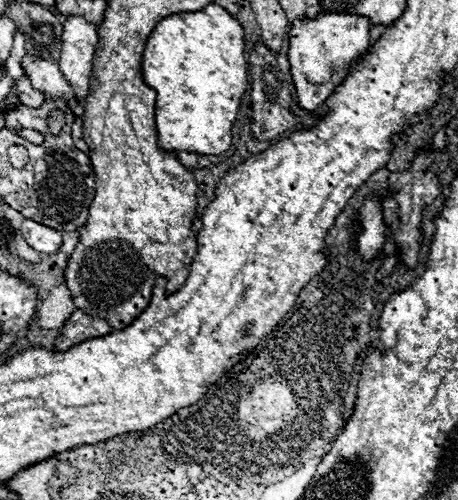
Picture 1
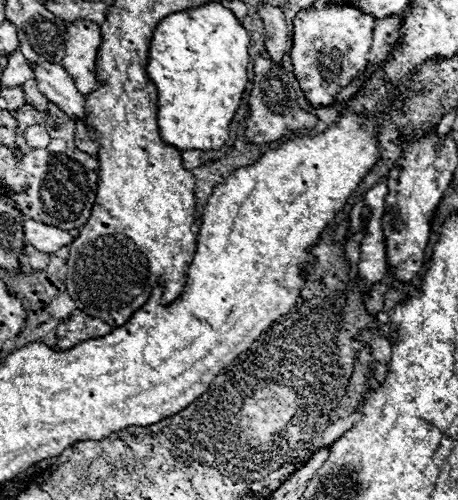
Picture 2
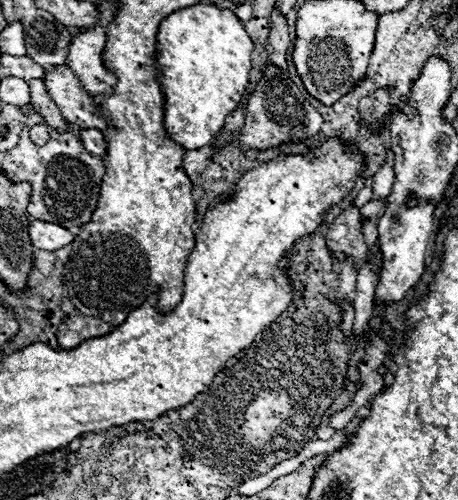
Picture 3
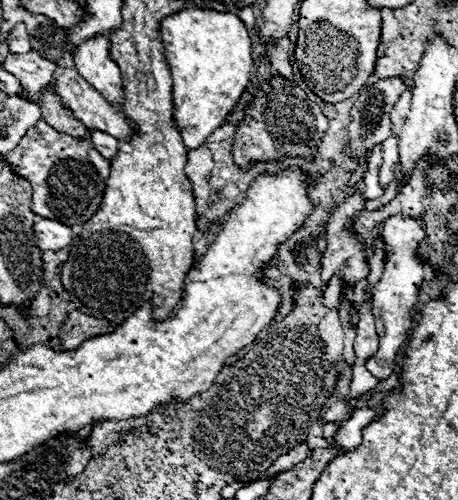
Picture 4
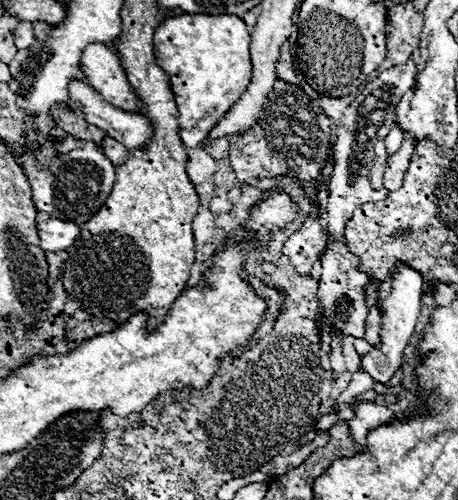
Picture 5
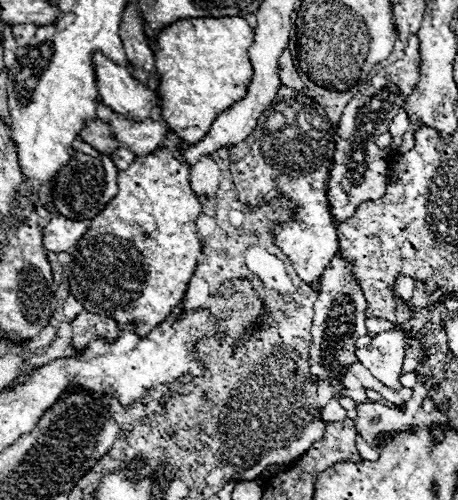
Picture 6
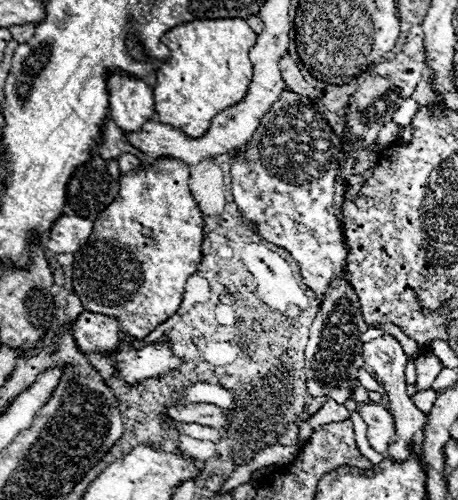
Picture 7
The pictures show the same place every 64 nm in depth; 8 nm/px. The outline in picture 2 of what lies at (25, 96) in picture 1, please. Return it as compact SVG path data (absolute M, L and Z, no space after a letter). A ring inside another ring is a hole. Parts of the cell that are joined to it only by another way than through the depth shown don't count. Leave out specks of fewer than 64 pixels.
M34 78L24 82L24 96L26 96L26 104L30 104L30 106L34 106L36 110L48 114L48 104L50 104L50 100L38 90L38 82L36 82Z

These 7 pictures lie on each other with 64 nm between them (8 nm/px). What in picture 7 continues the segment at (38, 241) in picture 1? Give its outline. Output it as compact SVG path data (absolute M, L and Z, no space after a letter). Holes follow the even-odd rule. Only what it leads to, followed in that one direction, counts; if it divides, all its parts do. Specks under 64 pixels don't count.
M60 216L52 226L48 238L44 238L44 248L54 254L76 252L84 246L92 232L92 222L80 216Z

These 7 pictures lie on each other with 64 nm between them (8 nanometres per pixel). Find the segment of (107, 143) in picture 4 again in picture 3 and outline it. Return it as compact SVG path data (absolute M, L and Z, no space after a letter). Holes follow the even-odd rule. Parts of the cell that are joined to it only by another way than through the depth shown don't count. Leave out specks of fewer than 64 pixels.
M84 128L80 130L80 140L82 144L86 146L86 150L90 150L92 154L96 156L106 156L106 150L108 150L108 144L106 144L106 138L100 130L94 130L94 128Z

